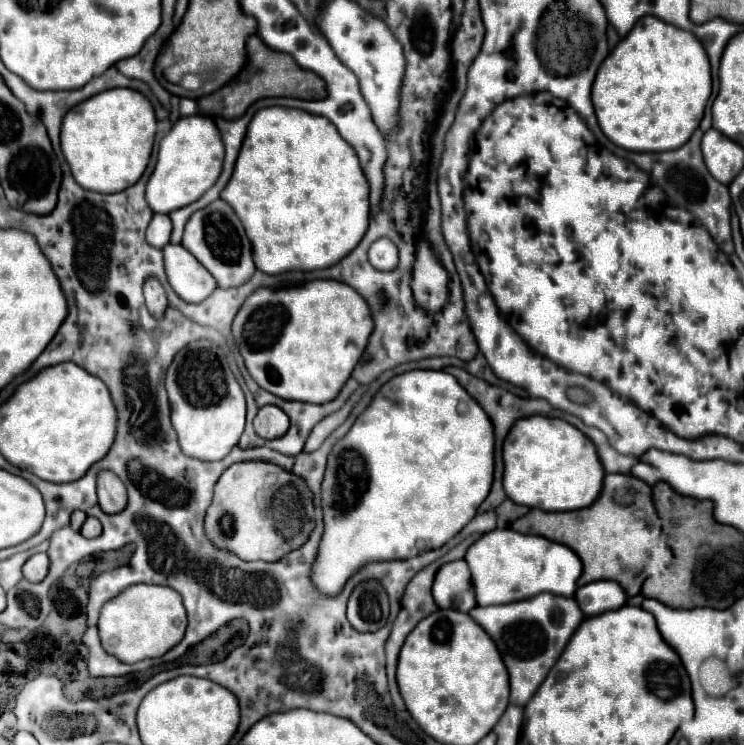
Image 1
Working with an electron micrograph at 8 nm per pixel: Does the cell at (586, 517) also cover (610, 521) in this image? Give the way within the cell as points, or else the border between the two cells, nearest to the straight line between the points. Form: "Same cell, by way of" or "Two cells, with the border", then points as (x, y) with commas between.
Same cell, by way of (598, 516)

